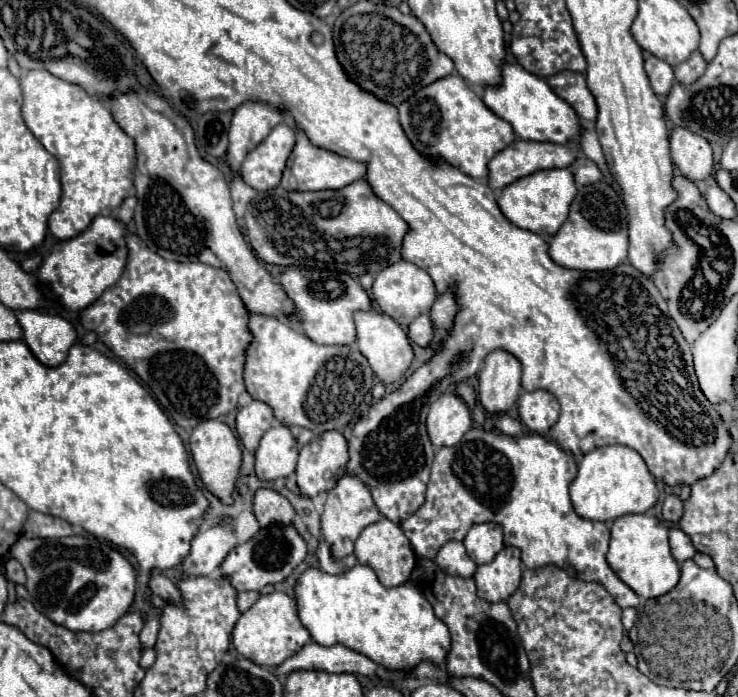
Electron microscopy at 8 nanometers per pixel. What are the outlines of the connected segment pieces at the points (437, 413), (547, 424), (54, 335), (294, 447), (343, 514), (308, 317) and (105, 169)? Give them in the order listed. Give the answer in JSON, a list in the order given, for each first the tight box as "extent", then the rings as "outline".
[{"extent":[427,393,471,447],"outline":[[[453,393],[441,395],[429,409],[427,433],[431,443],[439,447],[451,447],[471,429],[471,413],[463,399]]]},{"extent":[519,391,559,435],"outline":[[[531,391],[519,397],[519,417],[535,433],[545,435],[559,419],[559,403],[549,391]]]},{"extent":[17,311,77,367],"outline":[[[21,311],[17,315],[23,327],[23,339],[39,363],[57,367],[65,361],[69,347],[77,341],[75,327],[59,317],[39,311]]]},{"extent":[255,425,299,481],"outline":[[[287,425],[271,427],[257,451],[255,451],[255,471],[259,479],[271,481],[279,477],[289,477],[295,471],[299,457],[299,445]]]},{"extent":[321,473,381,559],"outline":[[[345,473],[337,485],[329,491],[329,497],[327,497],[327,503],[325,503],[325,511],[321,515],[321,531],[323,531],[323,539],[331,545],[331,551],[333,551],[333,557],[341,559],[345,555],[351,555],[353,553],[353,545],[355,545],[355,539],[359,537],[359,533],[381,519],[381,513],[377,509],[377,505],[373,503],[373,497],[369,493],[369,489],[365,487],[365,483],[355,477],[355,475],[349,475]]]},{"extent":[279,267,371,345],"outline":[[[287,267],[279,275],[279,285],[295,305],[291,323],[297,325],[315,343],[325,343],[325,345],[353,343],[357,335],[353,325],[353,313],[357,309],[371,309],[371,299],[367,297],[365,289],[361,289],[361,285],[349,273]]]},{"extent":[21,69,135,239],"outline":[[[45,69],[21,77],[23,121],[27,129],[61,163],[61,205],[49,217],[49,231],[57,239],[71,239],[85,231],[97,215],[111,215],[131,193],[135,141],[113,121],[107,105],[87,95],[83,87],[67,83]]]}]

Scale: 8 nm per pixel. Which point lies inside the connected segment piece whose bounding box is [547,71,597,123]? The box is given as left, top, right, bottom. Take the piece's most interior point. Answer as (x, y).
(572, 87)

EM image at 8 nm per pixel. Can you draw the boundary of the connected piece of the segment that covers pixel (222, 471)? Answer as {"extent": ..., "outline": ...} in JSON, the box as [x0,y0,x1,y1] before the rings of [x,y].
{"extent":[189,419,241,503],"outline":[[[209,419],[209,421],[201,421],[189,439],[191,445],[191,455],[193,461],[199,469],[199,475],[203,479],[203,483],[207,485],[207,489],[217,495],[223,503],[231,503],[231,493],[235,487],[235,479],[239,475],[239,465],[241,465],[241,449],[237,443],[237,437],[233,435],[233,431],[229,429],[229,425],[225,425],[223,421],[217,419]]]}

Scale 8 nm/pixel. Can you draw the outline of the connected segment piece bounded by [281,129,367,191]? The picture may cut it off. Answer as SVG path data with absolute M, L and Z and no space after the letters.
M297 129L297 143L293 147L293 153L287 159L287 167L283 171L283 179L281 179L281 187L285 191L321 191L321 189L341 189L353 181L363 179L367 173L367 163L363 161L355 161L355 159L347 159L341 157L333 151L321 149L317 145L313 145L307 135Z

